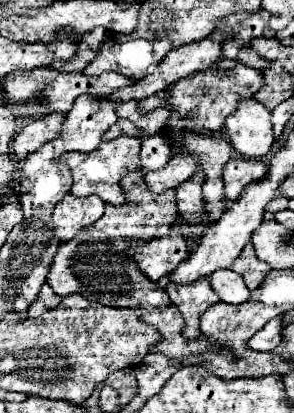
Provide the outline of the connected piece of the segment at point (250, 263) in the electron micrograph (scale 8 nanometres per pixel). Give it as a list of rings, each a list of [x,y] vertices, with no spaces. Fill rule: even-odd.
[[[251,243],[245,245],[245,249],[243,249],[241,255],[235,259],[235,263],[233,263],[231,269],[245,279],[245,283],[247,283],[247,287],[249,287],[251,291],[257,289],[257,285],[261,285],[261,281],[265,279],[265,275],[271,271],[269,265],[265,265],[263,261],[257,259],[255,249],[253,249]]]

